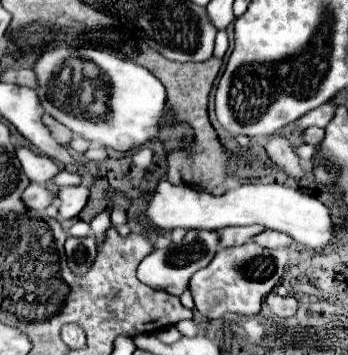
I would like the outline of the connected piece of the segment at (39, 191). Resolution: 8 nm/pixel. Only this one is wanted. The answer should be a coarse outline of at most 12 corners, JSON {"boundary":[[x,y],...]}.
{"boundary":[[30,183],[22,199],[28,209],[40,211],[52,203],[54,193]]}

